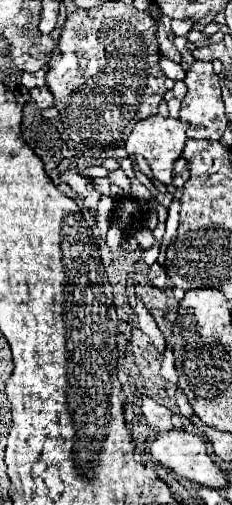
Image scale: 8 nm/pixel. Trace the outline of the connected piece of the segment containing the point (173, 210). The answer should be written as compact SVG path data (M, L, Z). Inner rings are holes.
M174 199L168 207L165 235L163 235L163 243L161 243L161 251L159 251L159 259L157 259L157 263L163 265L163 269L165 269L165 251L167 251L167 245L169 245L177 235L180 209L181 204L177 199Z

